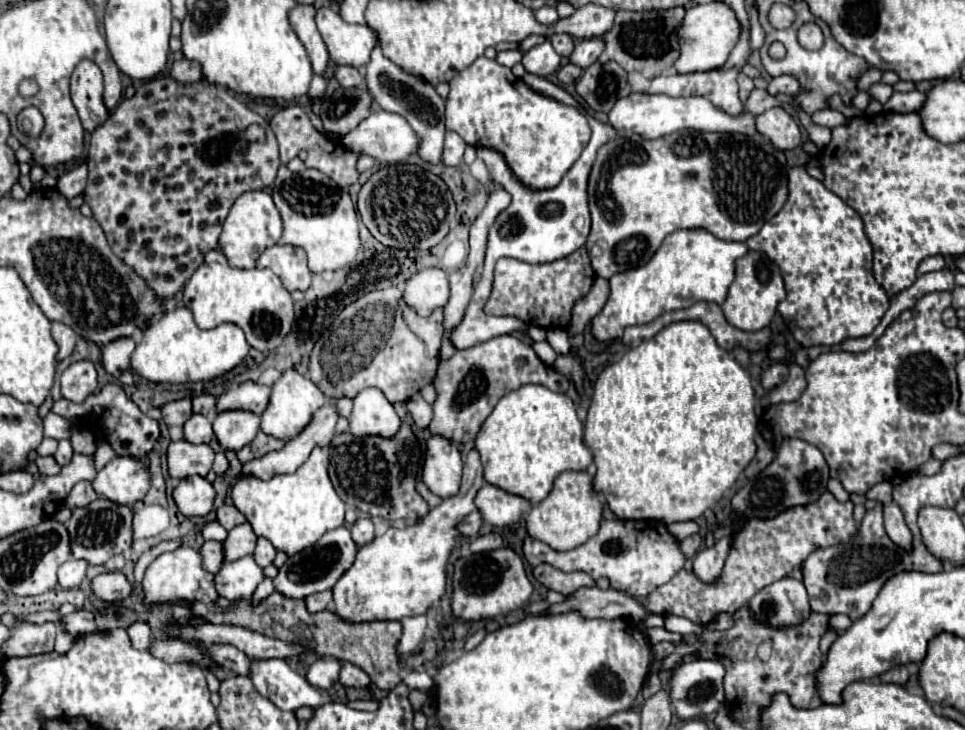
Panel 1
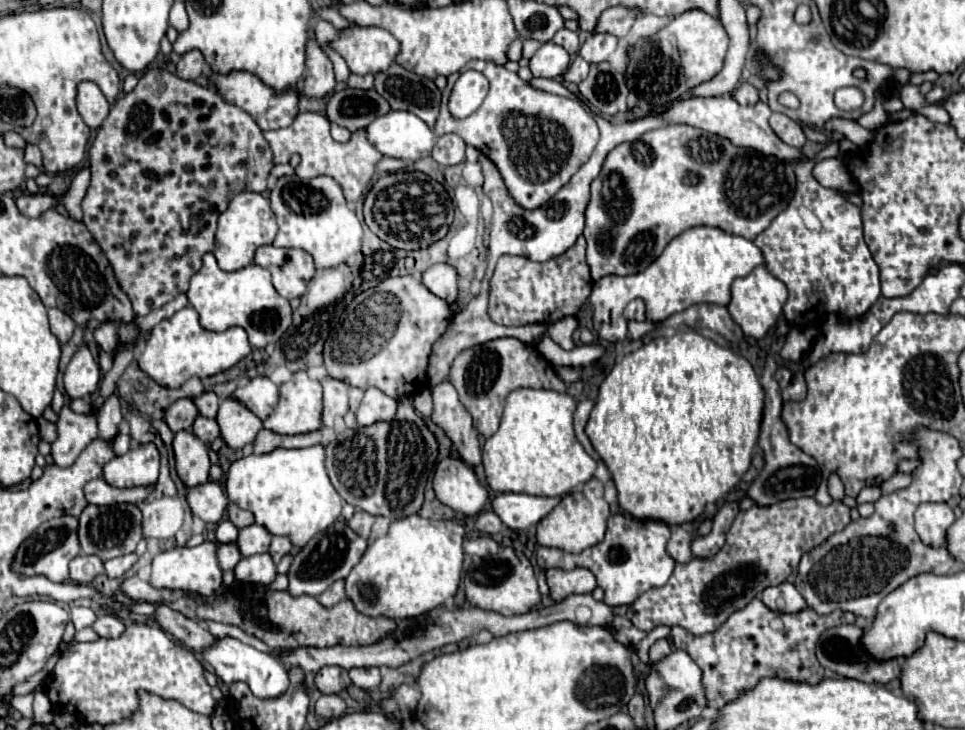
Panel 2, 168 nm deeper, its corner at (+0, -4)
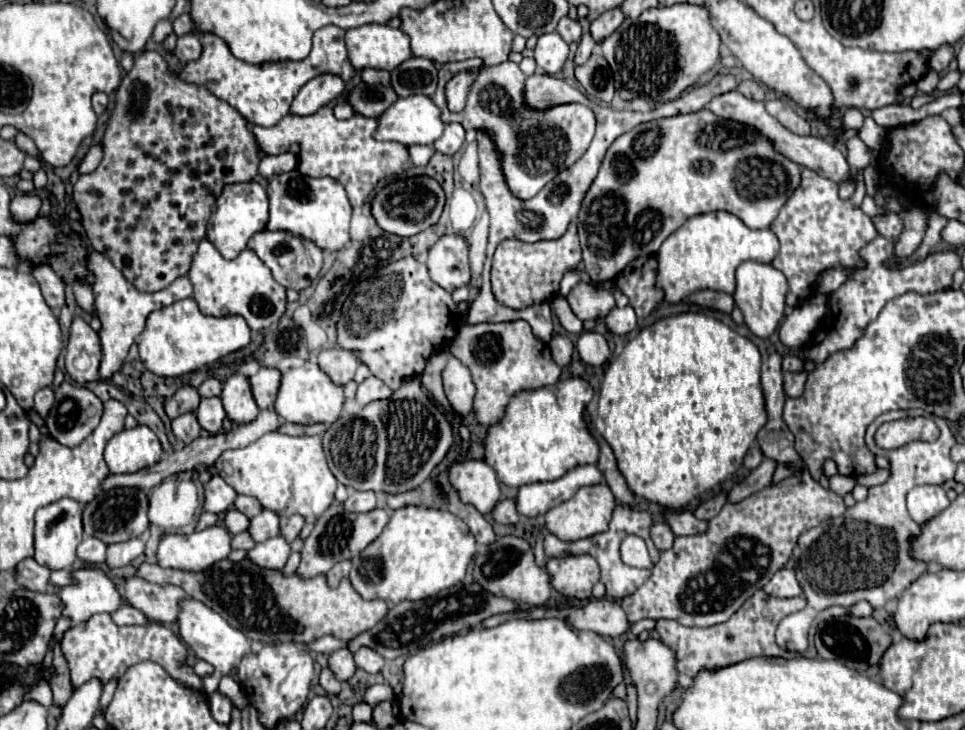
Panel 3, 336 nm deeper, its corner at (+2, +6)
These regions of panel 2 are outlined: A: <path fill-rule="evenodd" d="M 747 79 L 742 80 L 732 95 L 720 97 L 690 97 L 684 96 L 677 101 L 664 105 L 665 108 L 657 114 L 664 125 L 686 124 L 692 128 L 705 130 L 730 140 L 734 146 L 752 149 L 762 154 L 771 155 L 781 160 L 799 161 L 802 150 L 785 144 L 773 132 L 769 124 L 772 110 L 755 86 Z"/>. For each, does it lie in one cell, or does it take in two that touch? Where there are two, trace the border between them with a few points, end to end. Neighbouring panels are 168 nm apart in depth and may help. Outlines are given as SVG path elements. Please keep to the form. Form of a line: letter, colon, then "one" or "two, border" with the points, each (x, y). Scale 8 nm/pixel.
A: two, border (732, 95), (742, 105), (753, 104), (761, 98)

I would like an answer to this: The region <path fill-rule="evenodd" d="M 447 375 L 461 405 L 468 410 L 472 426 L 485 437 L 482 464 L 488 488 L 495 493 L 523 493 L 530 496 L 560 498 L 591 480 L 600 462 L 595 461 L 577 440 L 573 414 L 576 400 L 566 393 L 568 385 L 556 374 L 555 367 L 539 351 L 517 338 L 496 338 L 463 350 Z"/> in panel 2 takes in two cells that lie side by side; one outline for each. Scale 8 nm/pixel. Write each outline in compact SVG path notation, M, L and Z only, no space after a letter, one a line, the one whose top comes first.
M496 338L463 350L450 369L446 381L452 383L457 391L461 405L472 418L475 431L486 439L497 432L507 397L513 390L531 388L566 393L568 389L568 385L556 374L554 365L534 347L517 338Z
M519 388L513 390L505 403L500 426L485 440L482 448L482 464L488 488L495 493L523 493L530 496L560 498L591 480L600 462L595 461L577 440L573 414L576 400L567 393L554 390Z

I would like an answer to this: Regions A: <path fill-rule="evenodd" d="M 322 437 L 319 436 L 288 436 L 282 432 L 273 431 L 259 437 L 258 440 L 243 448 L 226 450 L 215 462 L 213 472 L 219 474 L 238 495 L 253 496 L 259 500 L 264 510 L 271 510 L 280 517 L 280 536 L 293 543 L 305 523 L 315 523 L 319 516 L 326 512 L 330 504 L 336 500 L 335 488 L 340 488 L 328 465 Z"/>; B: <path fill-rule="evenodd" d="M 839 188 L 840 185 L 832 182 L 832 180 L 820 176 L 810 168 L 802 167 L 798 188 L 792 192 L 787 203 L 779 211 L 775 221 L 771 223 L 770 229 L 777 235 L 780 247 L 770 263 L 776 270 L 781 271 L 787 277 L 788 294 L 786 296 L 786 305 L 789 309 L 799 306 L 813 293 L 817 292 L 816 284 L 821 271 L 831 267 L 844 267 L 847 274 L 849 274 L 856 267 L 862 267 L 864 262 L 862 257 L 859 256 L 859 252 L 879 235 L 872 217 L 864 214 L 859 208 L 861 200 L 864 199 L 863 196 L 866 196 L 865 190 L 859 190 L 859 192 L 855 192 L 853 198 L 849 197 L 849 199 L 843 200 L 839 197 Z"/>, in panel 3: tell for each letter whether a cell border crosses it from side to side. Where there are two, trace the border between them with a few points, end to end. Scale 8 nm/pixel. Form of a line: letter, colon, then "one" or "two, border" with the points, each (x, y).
A: two, border (280, 517), (300, 514), (306, 522)
B: one

